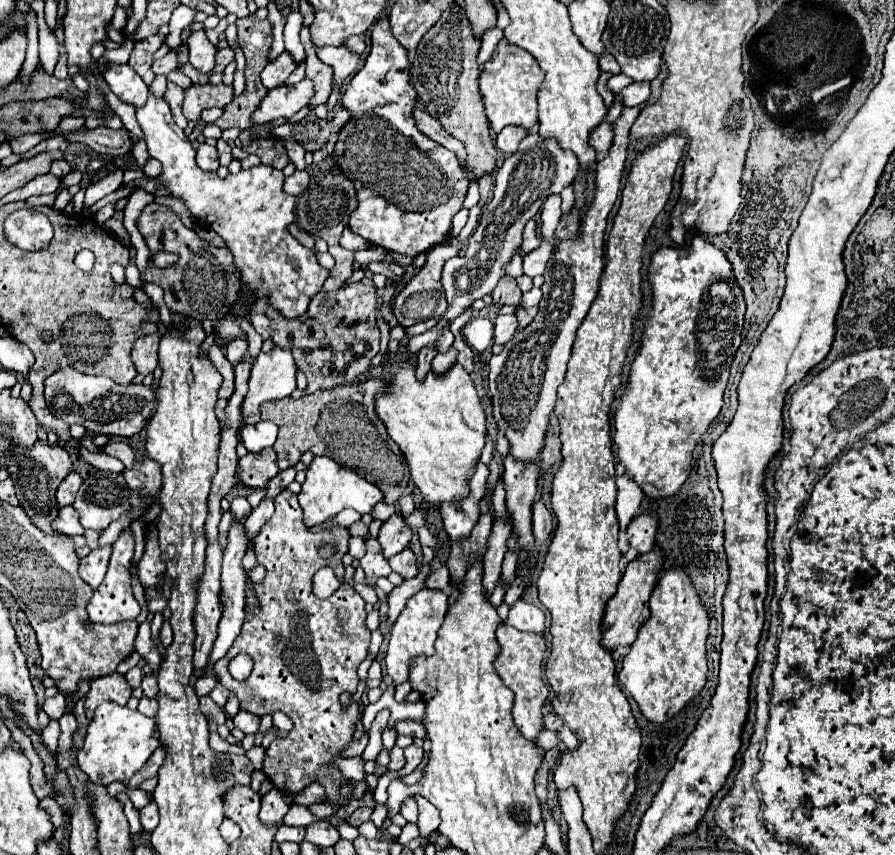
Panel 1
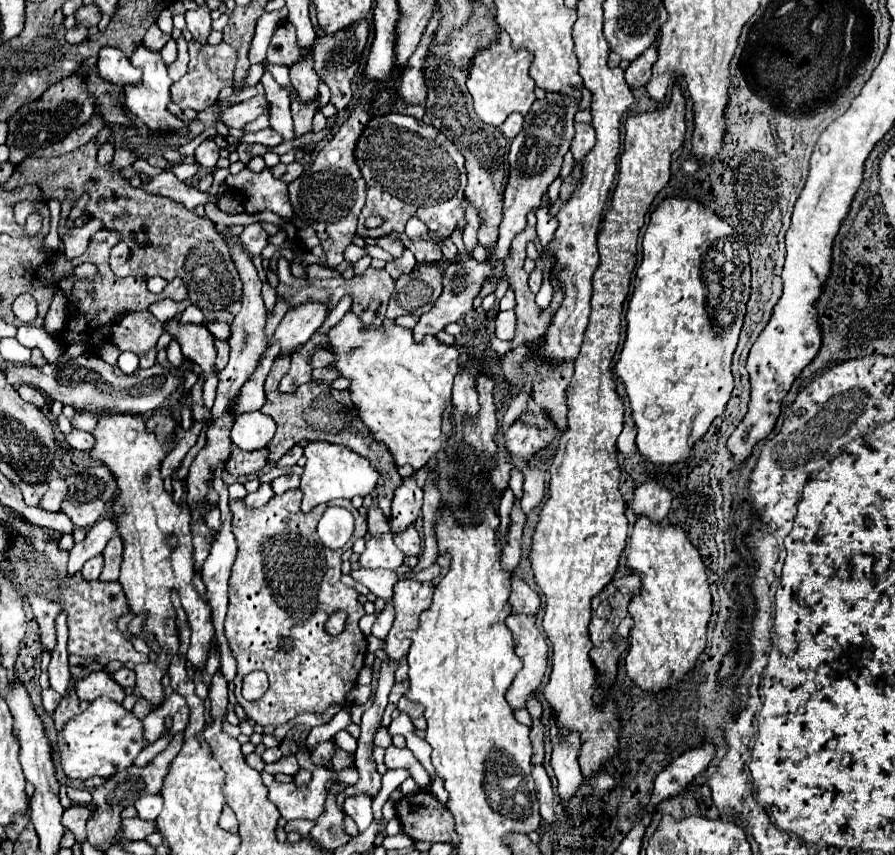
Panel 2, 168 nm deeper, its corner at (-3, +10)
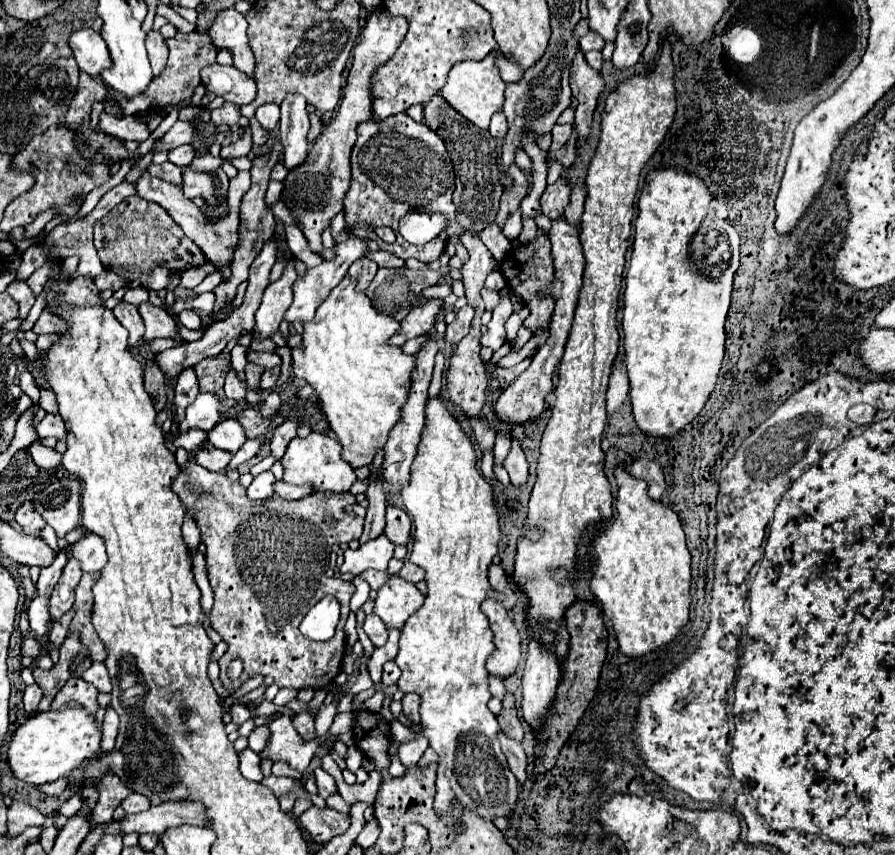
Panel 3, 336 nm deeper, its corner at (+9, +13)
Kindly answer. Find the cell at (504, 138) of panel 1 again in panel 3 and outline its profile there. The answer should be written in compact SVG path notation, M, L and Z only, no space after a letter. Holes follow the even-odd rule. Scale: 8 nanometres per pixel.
M502 111L492 115L492 123L490 123L490 129L488 129L488 131L490 131L492 137L504 137L504 135L506 135L506 131L508 131L508 123L506 123Z

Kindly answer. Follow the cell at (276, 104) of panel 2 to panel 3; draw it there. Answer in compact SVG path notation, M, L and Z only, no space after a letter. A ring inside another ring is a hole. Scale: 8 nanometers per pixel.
M226 9L226 11L220 11L220 15L216 17L208 35L218 49L226 47L234 53L236 69L240 69L248 77L252 77L254 69L256 69L256 65L254 65L256 61L254 61L252 49L248 45L246 29L248 29L246 17L242 13L238 13L236 9Z

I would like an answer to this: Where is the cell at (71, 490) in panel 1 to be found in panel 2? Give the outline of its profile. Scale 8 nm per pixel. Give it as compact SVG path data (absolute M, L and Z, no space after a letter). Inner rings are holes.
M54 480L48 484L48 490L40 498L40 508L46 512L60 512L60 502L64 500L64 494L68 492L66 480Z

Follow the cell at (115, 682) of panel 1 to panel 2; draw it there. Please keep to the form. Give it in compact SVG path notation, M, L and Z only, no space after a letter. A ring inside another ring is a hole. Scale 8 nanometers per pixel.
M90 672L82 680L78 680L76 694L80 700L88 700L88 702L92 702L98 696L108 696L118 704L122 704L124 700L124 688L116 684L106 672Z

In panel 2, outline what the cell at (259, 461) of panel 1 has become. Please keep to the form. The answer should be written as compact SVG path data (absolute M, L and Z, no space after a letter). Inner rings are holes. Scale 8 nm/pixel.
M236 446L232 448L230 458L226 460L226 472L232 476L254 476L258 470L264 468L268 460L268 450L254 450L254 452L244 452L244 450L236 450Z

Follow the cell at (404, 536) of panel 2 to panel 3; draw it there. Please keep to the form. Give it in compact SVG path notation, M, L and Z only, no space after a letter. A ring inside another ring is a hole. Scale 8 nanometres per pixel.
M388 505L384 535L394 545L406 545L408 543L408 539L410 539L410 519L408 519L408 515L402 509Z

